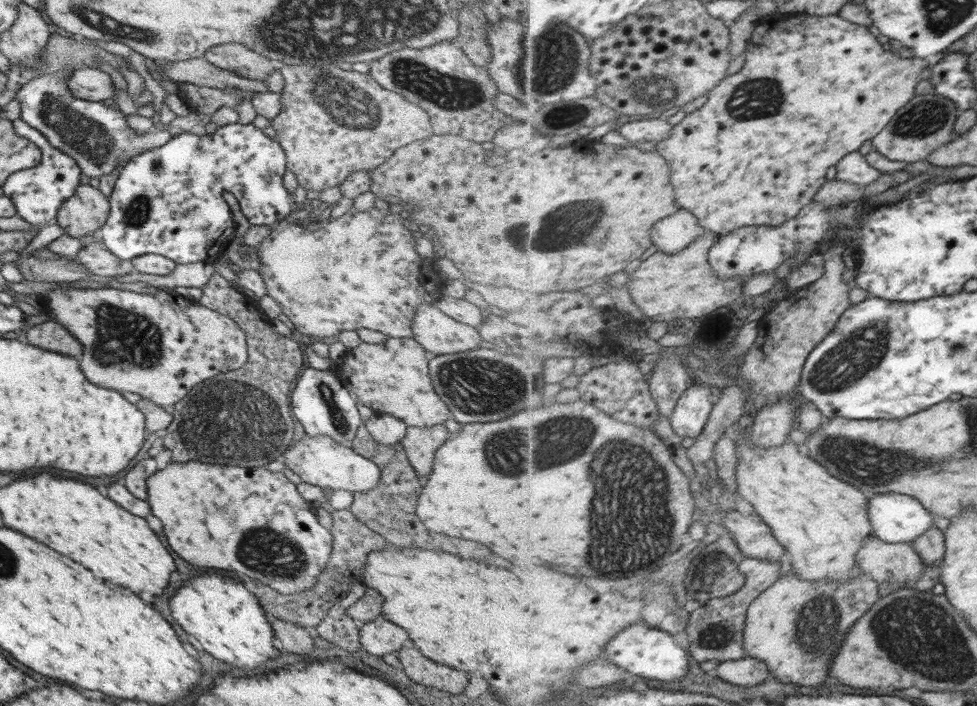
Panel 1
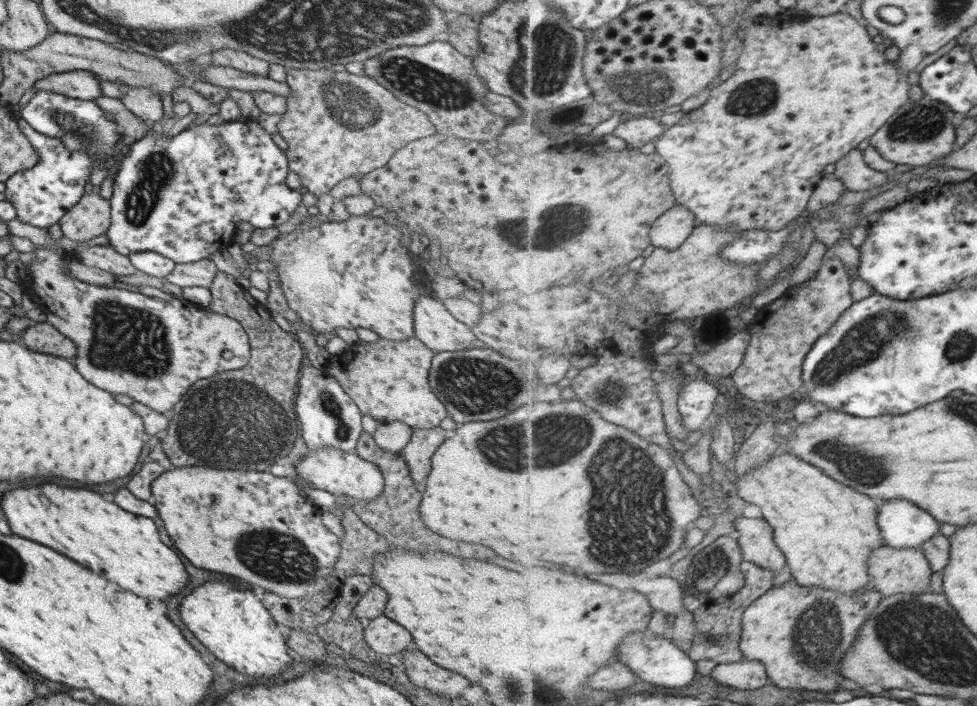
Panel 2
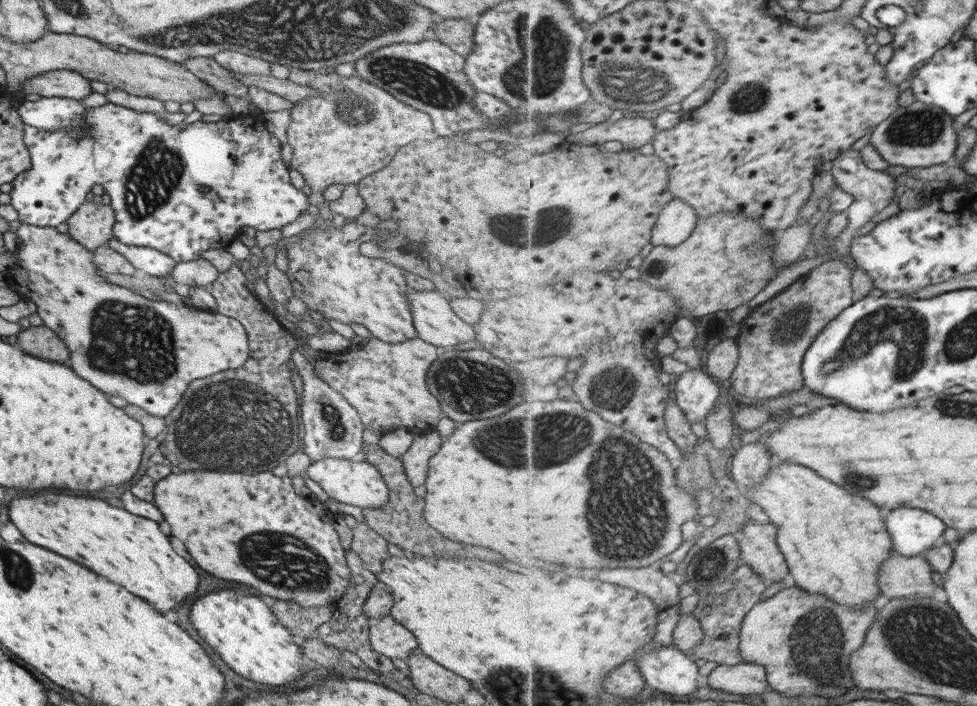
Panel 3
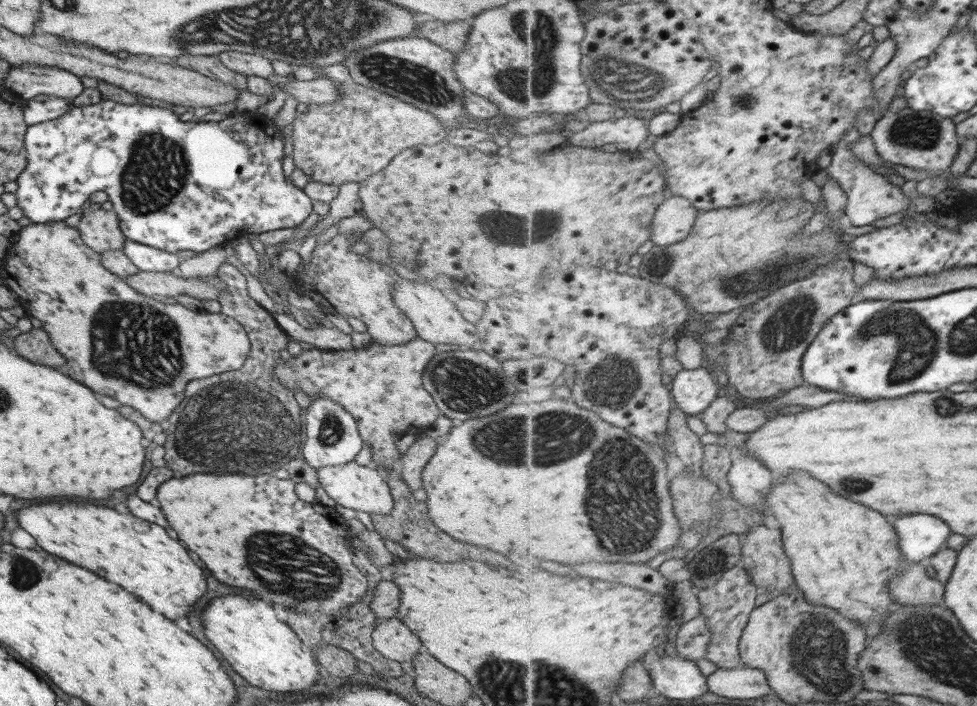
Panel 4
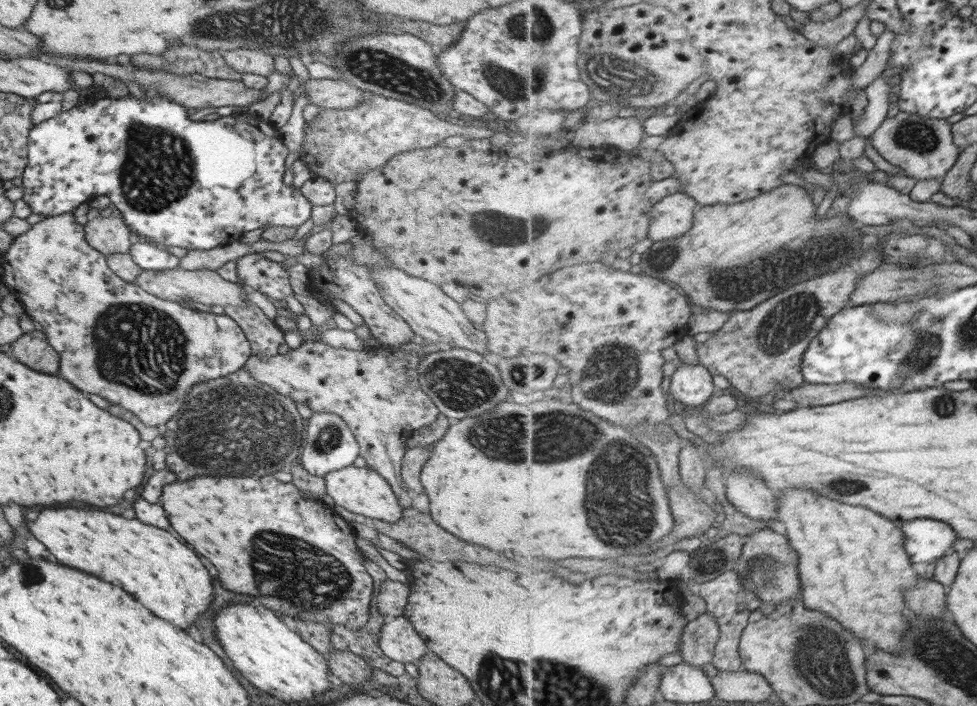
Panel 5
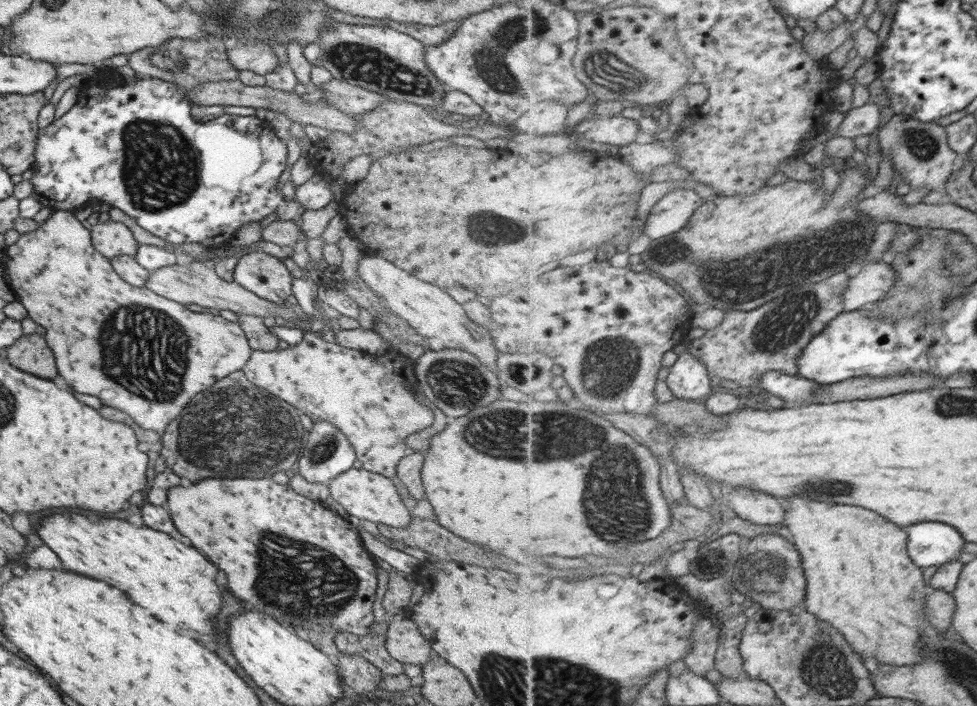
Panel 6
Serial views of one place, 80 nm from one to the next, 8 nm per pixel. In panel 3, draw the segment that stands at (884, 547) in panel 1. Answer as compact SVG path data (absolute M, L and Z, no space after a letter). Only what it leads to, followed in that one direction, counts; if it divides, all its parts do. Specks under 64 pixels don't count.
M894 553L880 571L885 599L932 596L937 592L931 563L925 558Z

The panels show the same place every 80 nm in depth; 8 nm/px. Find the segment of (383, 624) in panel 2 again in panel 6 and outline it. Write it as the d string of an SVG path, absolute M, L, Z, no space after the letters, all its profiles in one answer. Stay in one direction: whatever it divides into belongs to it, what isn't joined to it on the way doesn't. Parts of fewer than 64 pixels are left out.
M406 614L390 617L384 647L397 664L421 666L430 657L432 648L416 624Z

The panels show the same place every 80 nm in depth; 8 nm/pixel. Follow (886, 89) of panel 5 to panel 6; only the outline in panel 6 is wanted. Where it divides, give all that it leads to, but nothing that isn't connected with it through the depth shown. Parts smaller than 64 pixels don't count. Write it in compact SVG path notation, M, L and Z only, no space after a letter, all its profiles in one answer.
M866 103L852 109L851 115L845 116L840 124L836 136L851 139L875 132L877 126L881 124L881 107L879 106L881 105Z

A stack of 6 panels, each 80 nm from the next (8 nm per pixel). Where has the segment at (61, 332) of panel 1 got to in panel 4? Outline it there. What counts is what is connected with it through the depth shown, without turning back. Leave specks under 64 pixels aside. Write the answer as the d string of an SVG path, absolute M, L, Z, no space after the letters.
M32 327L29 332L20 333L8 342L9 347L20 356L34 364L50 368L62 368L64 358L53 348L45 330Z

